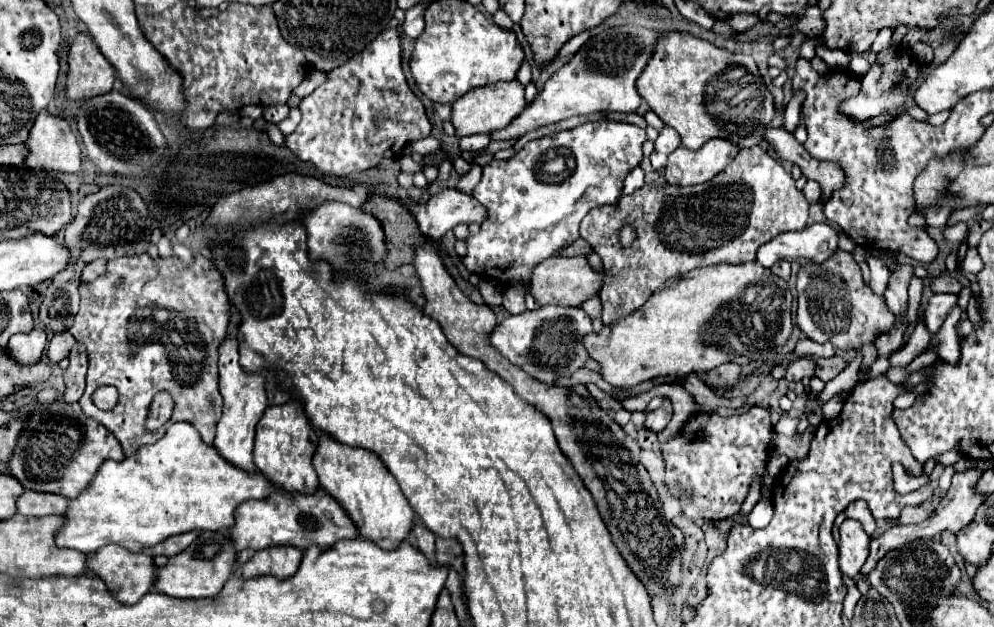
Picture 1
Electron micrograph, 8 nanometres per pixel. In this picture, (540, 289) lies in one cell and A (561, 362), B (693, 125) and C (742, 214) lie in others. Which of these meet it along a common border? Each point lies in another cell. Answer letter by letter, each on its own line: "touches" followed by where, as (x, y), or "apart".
A: touches (560, 304)
B: apart
C: touches (604, 285)

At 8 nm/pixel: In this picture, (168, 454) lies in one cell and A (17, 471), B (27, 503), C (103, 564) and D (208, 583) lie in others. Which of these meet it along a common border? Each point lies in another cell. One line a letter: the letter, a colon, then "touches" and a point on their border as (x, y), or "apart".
A: touches (95, 474)
B: touches (66, 507)
C: touches (120, 546)
D: touches (213, 531)

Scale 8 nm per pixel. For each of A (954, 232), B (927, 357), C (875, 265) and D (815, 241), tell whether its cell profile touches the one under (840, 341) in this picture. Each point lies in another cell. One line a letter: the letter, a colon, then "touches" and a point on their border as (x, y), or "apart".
A: apart
B: apart
C: touches (873, 290)
D: touches (821, 262)

